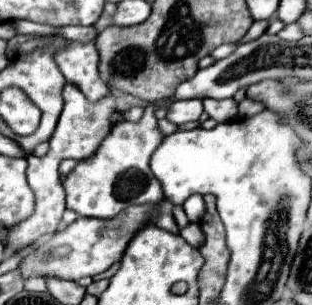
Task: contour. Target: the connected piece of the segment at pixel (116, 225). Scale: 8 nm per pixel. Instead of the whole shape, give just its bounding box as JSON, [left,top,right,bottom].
[19,207,153,281]

